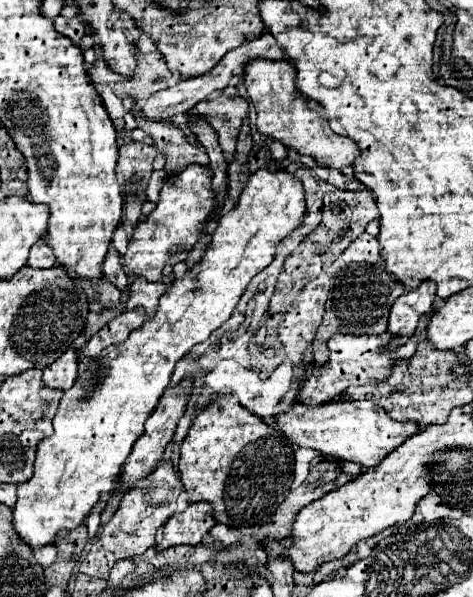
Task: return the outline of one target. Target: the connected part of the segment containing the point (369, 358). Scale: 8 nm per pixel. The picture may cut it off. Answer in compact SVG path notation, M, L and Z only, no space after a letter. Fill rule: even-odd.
M430 314L422 316L416 334L410 336L410 340L406 344L402 344L394 350L386 350L388 342L392 340L390 332L384 332L384 334L378 334L378 336L368 336L368 334L364 334L364 336L354 336L354 334L332 336L328 340L328 350L330 350L328 362L322 364L322 366L314 364L306 370L306 380L302 384L302 390L296 394L294 402L318 406L318 404L330 402L334 396L344 394L348 386L362 386L362 384L386 380L390 376L390 370L392 370L396 360L408 360L416 352L416 344L422 342L422 338L424 338L422 330L426 330L428 320L430 320Z

